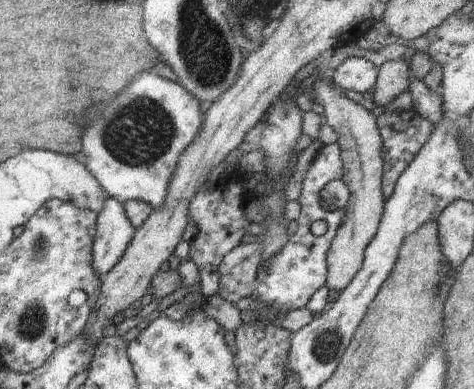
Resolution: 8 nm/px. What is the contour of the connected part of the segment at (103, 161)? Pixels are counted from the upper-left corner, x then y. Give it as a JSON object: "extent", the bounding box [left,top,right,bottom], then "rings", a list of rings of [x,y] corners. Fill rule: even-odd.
{"extent":[72,72,204,210],"rings":[[[153,72],[139,74],[111,104],[89,112],[89,128],[81,132],[81,152],[72,157],[91,172],[108,197],[119,202],[143,200],[157,210],[167,196],[179,156],[197,138],[204,107],[179,83]]]}

